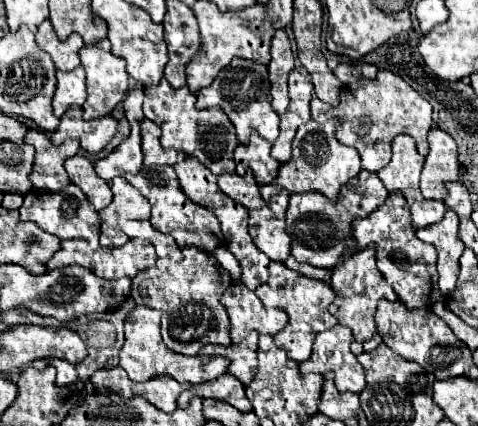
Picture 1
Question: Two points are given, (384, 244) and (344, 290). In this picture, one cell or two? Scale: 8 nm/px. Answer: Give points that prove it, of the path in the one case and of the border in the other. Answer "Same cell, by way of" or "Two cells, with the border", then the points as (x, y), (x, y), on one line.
Two cells, with the border (355, 251), (364, 250), (370, 245), (373, 246), (376, 250), (377, 268), (389, 281), (392, 289), (397, 293), (398, 299)

